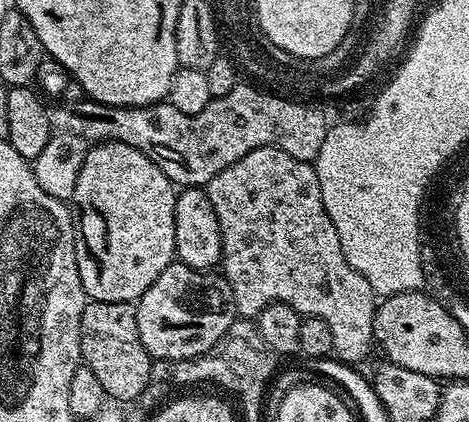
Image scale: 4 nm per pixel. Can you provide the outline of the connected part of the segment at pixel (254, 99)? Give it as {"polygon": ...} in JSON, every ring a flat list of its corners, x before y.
{"polygon":[[239,84,230,94,212,99,202,114,182,114,182,110,167,102,141,108,119,108,99,104,91,98,81,101,80,112,76,108,51,109,50,138,42,154,31,161,38,186,42,186,46,194,65,202,72,199,72,184,60,184,60,172,76,173,89,150,105,140,120,140,134,146,177,186,206,186,214,174,222,174,226,166,238,162,238,158,250,154,250,150,273,144,301,160,313,156,324,136,323,120,317,112,249,92]]}

